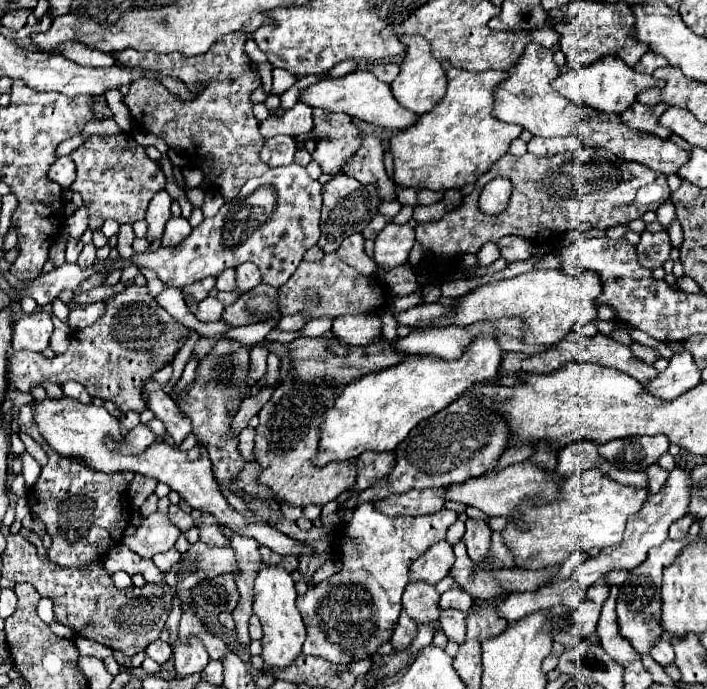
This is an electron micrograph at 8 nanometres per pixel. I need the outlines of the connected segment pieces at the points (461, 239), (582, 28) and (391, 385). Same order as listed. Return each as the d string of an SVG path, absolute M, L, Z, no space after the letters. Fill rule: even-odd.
M580 147L578 151L558 153L552 157L538 157L532 153L514 157L506 153L492 165L488 173L478 177L474 191L464 197L454 211L446 213L438 223L418 223L416 241L434 255L454 257L462 253L478 253L484 243L496 243L504 235L516 235L528 241L544 241L546 237L564 231L628 225L630 221L640 219L646 211L656 211L668 197L670 189L666 175L632 161L618 159L616 155L606 153L606 149ZM558 159L566 161L566 183L564 179L558 179ZM496 177L510 179L514 189L508 209L498 217L490 217L478 209L478 195L482 187Z
M578 1L570 7L578 7L578 15L574 15L570 21L558 21L554 25L554 31L560 35L560 51L566 55L570 69L588 67L606 55L620 57L628 67L634 67L640 61L640 57L648 51L644 49L644 45L640 45L640 41L632 41L630 27L634 25L634 21L628 3Z
M480 335L472 345L466 347L462 359L458 361L446 361L436 357L406 357L404 363L390 367L386 371L364 375L360 381L350 383L336 399L330 409L324 413L324 423L320 425L320 449L314 459L316 467L324 467L330 461L348 461L360 457L364 451L392 451L396 445L414 429L422 419L428 419L432 413L438 413L440 409L448 407L452 401L462 397L474 383L484 379L494 379L500 369L500 359L504 351L500 351L494 335Z

